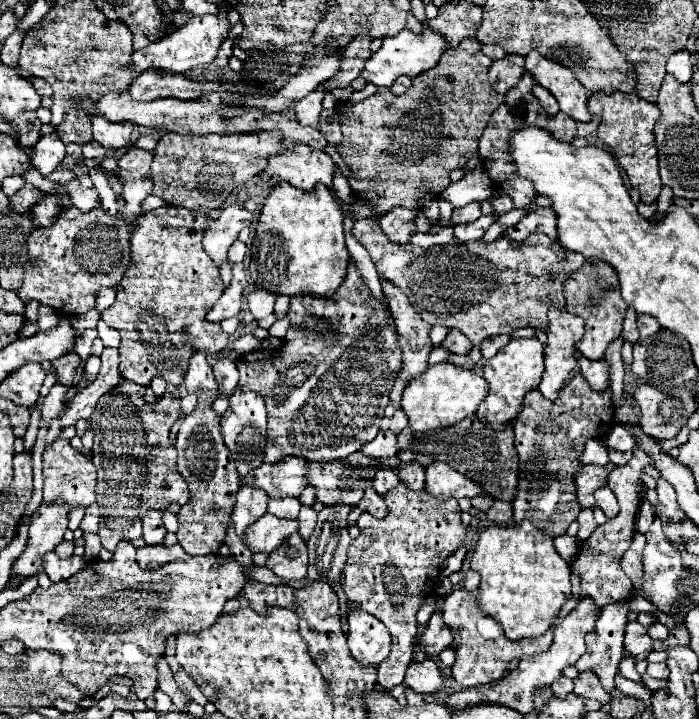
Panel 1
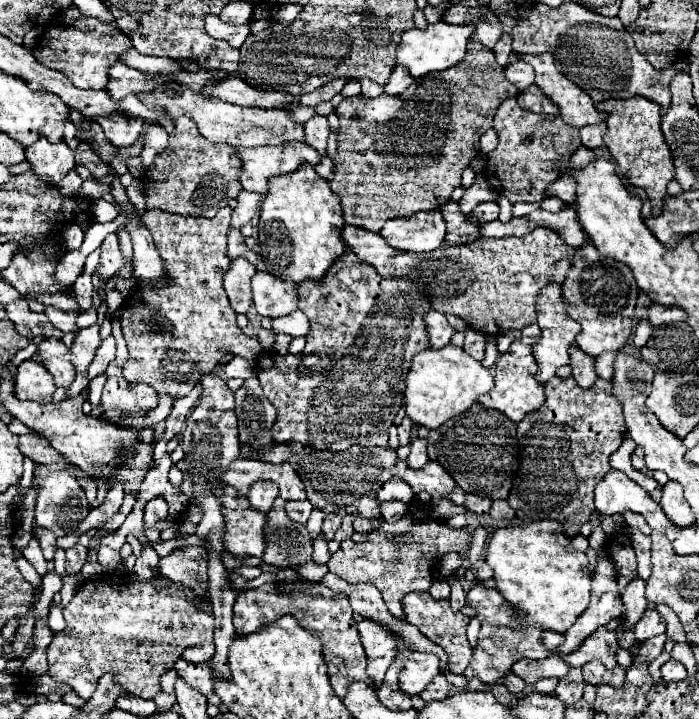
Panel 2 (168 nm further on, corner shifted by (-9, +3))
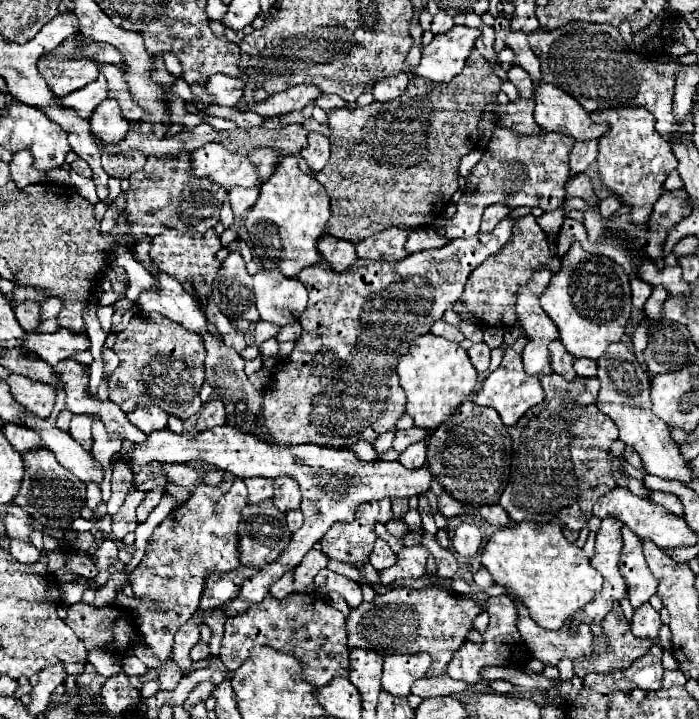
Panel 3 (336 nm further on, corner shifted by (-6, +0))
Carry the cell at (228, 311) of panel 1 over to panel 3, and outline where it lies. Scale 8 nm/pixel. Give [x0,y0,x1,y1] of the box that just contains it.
[213,252,259,322]

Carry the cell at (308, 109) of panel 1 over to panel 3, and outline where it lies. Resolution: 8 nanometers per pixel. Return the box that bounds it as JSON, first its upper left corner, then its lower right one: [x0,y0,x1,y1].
[301,132,329,174]

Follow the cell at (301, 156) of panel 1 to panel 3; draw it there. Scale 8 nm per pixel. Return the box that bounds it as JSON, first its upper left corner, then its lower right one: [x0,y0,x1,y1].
[191,144,279,190]

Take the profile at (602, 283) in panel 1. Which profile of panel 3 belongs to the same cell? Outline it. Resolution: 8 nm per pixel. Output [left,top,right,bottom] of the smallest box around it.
[541,244,631,360]

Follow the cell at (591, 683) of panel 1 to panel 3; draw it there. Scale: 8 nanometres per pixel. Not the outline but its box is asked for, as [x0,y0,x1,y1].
[573,604,655,676]

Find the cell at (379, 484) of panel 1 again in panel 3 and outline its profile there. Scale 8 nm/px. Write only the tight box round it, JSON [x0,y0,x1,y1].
[321,498,395,568]

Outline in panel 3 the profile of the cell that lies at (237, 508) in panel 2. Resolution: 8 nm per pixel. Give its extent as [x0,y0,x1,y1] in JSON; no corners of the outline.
[129,478,247,662]

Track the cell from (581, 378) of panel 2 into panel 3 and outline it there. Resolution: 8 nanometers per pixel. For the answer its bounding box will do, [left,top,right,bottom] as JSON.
[549,340,577,380]

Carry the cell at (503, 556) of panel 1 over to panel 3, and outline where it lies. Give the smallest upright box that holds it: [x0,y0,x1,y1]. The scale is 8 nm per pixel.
[483,522,603,630]

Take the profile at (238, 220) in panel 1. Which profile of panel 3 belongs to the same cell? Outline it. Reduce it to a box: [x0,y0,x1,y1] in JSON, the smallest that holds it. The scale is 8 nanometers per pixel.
[229,188,259,216]

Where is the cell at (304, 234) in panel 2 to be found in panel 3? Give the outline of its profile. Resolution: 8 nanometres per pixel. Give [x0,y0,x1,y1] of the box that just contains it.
[245,156,329,278]

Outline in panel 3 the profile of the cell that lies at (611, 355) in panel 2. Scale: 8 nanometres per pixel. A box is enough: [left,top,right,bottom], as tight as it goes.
[573,358,597,378]

